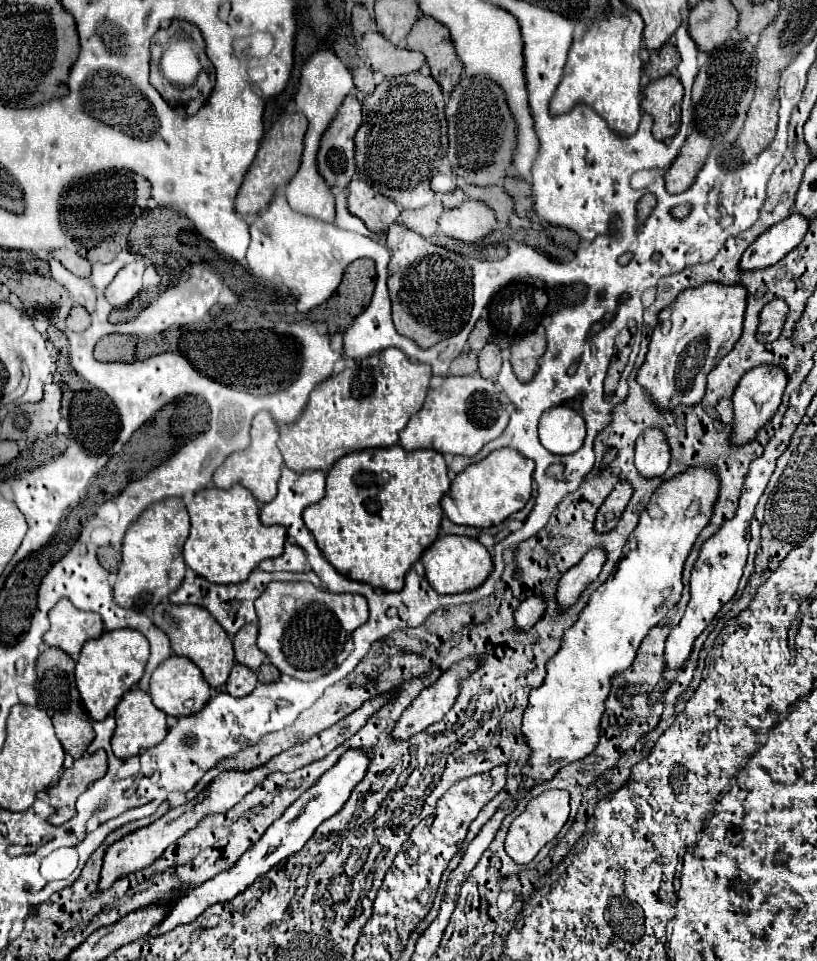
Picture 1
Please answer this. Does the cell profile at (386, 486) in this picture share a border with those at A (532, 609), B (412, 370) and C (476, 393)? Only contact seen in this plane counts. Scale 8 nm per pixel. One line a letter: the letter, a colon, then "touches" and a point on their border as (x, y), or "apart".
A: apart
B: touches (361, 449)
C: touches (420, 448)

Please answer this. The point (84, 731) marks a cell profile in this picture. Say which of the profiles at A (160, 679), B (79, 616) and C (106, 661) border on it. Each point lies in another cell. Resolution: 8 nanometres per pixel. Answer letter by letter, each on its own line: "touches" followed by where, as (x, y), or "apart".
A: apart
B: touches (63, 650)
C: touches (79, 691)

